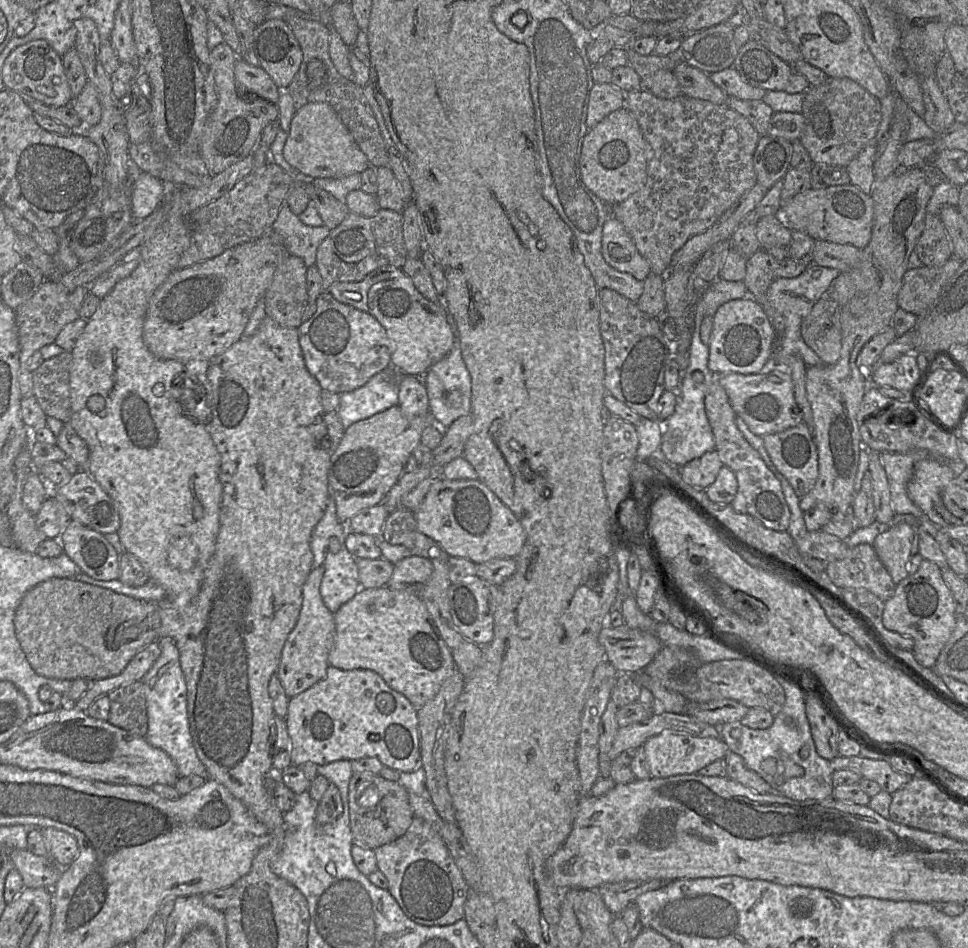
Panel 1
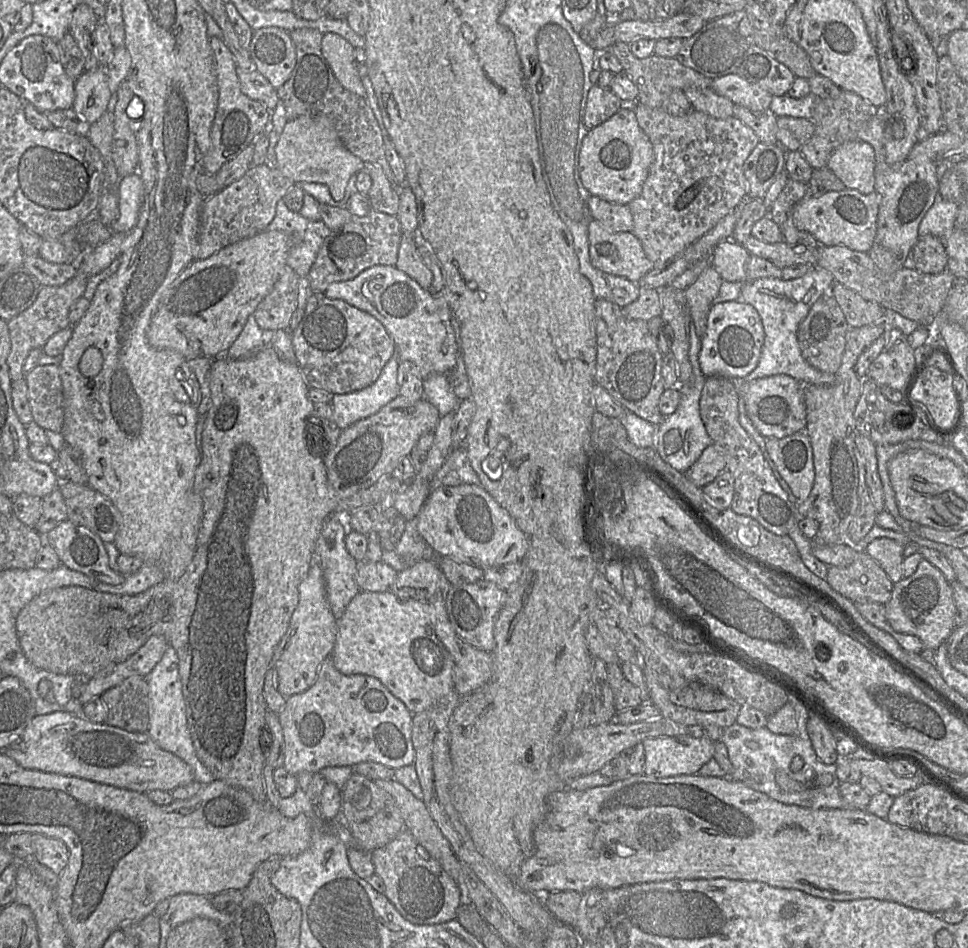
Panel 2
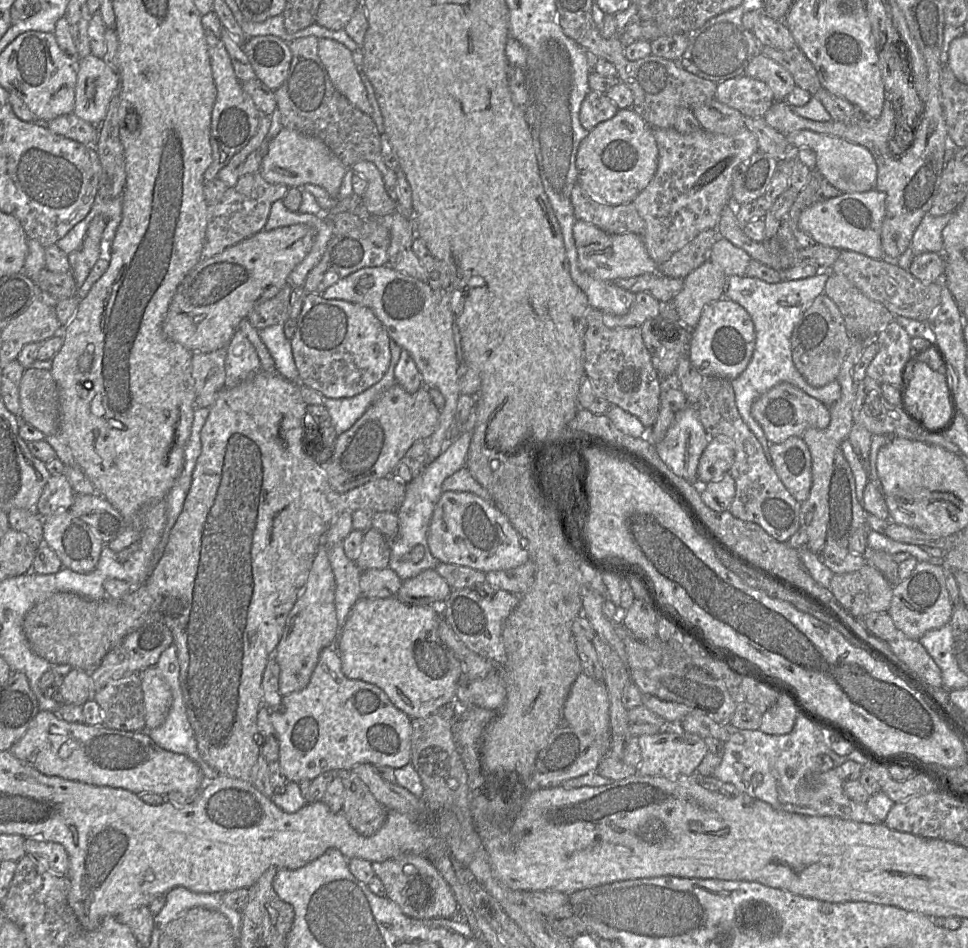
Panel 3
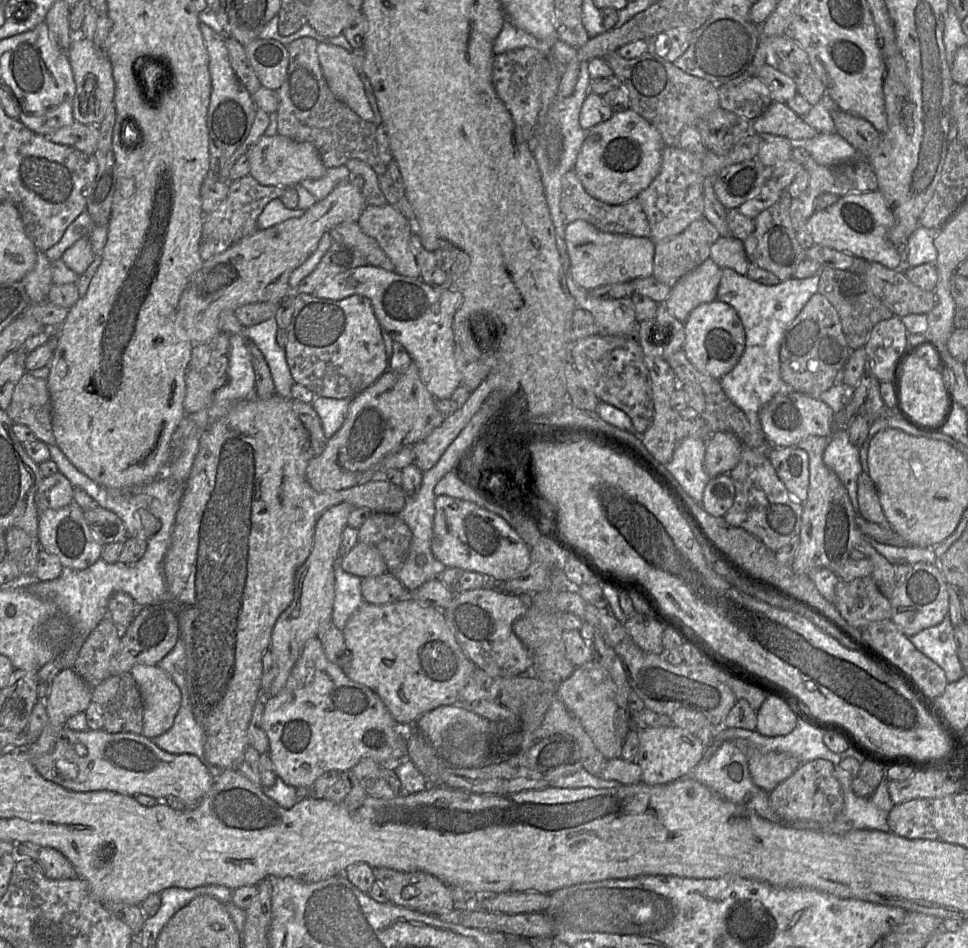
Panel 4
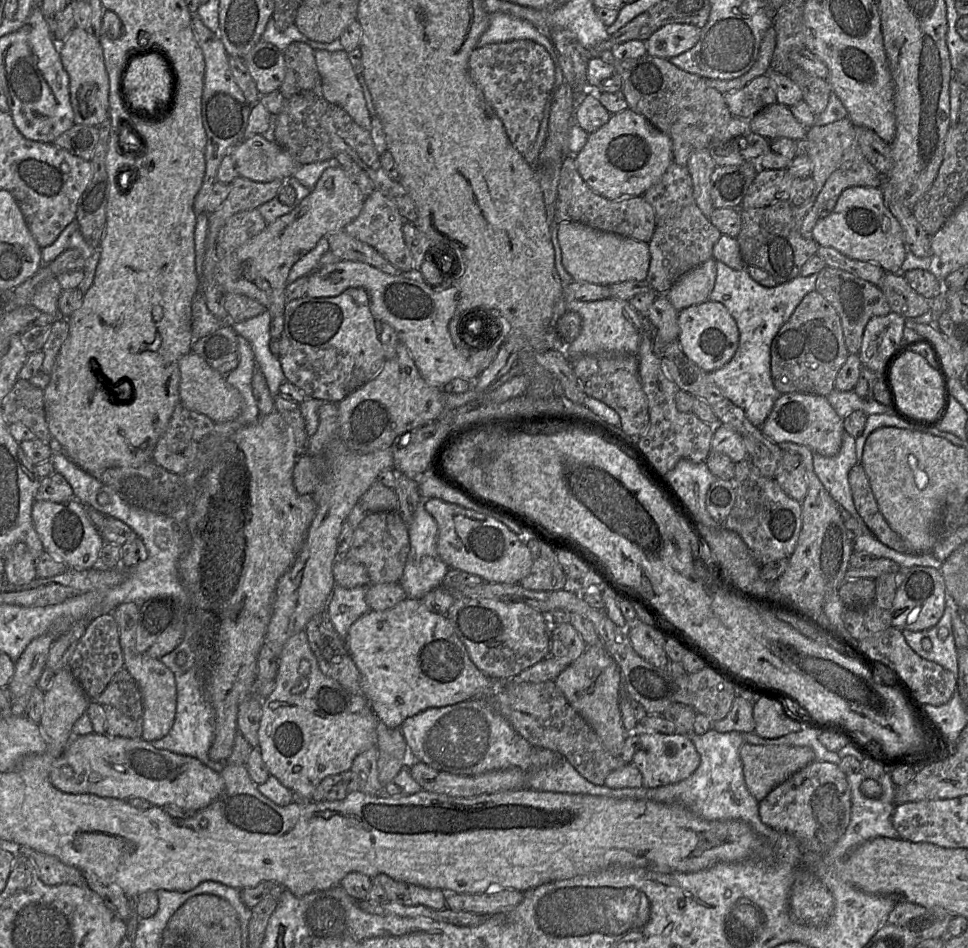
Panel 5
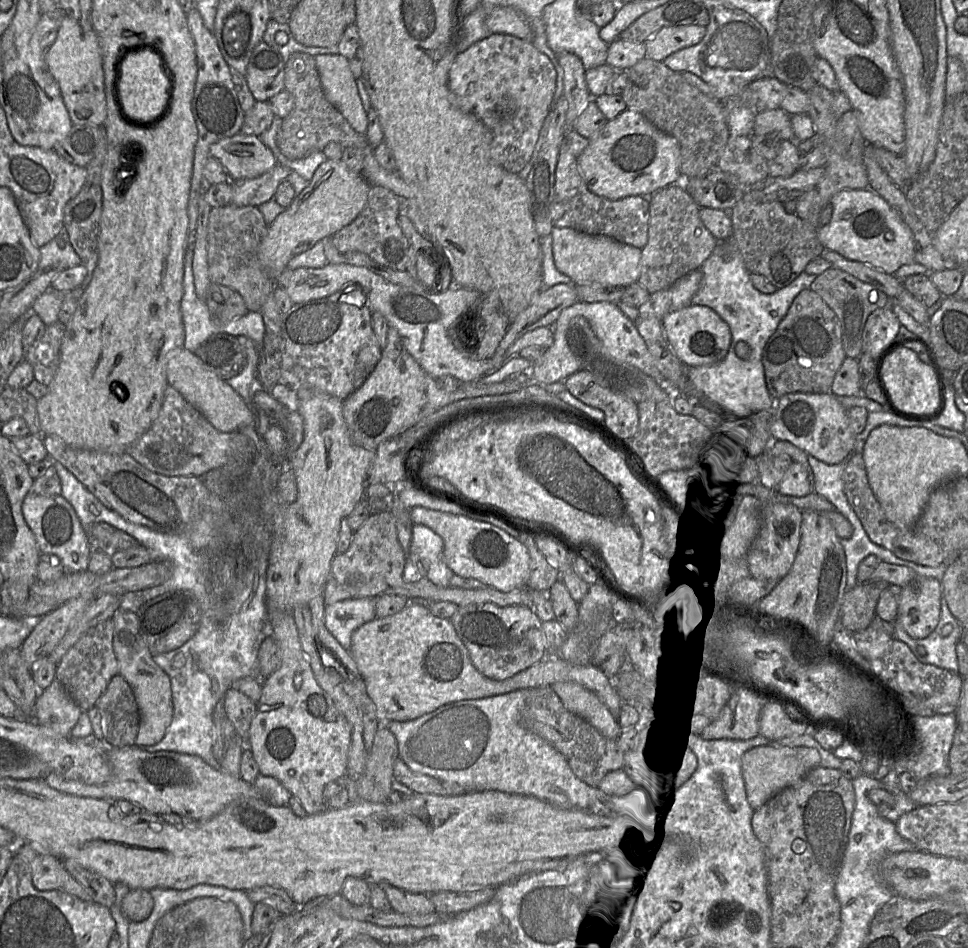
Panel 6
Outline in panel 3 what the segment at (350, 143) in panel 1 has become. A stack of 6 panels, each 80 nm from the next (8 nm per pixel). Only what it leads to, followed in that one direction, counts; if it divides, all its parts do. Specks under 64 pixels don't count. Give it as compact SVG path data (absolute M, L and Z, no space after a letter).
M283 127L268 141L258 172L268 183L285 184L289 188L315 184L323 187L335 198L339 195L347 168L350 167L346 167L320 139Z

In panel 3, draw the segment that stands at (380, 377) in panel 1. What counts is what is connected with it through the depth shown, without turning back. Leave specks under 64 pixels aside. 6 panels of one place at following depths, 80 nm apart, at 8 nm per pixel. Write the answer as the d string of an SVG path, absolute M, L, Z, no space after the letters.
M392 339L390 340L390 351L389 367L376 384L353 397L338 399L324 397L323 405L329 412L337 435L350 429L378 397L396 383L394 370L402 349Z

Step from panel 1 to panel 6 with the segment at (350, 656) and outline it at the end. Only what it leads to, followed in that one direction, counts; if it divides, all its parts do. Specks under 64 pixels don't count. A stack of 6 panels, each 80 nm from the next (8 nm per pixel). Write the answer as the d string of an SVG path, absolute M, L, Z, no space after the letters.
M411 601L394 615L384 618L376 617L361 625L352 633L350 654L365 683L366 692L375 706L377 720L380 726L385 727L392 721L403 722L416 719L449 703L501 695L524 688L551 686L560 681L572 681L584 686L593 692L616 718L622 704L613 681L600 667L593 664L572 665L557 654L546 653L546 657L541 661L505 680L493 680L482 675L473 666L468 651L458 637L450 619L433 615L424 601Z

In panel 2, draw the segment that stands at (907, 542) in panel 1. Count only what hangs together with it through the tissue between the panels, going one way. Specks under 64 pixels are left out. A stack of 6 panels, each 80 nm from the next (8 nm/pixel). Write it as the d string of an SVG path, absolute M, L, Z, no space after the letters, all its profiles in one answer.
M881 537L873 540L865 552L885 571L893 584L903 579L902 562L905 545L890 538Z

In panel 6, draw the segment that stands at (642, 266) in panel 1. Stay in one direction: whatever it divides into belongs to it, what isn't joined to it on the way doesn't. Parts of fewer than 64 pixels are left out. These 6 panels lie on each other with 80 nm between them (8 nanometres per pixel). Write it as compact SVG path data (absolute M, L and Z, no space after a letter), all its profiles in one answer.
M554 227L551 237L555 266L561 273L569 276L574 285L601 284L627 287L638 282L641 249L607 236L588 235L572 228Z

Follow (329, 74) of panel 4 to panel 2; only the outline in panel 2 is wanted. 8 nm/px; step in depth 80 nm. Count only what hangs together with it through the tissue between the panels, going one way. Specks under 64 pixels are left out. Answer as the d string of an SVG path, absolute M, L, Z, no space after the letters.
M328 32L323 34L321 50L339 83L366 99L366 90L356 67L354 47L340 35Z

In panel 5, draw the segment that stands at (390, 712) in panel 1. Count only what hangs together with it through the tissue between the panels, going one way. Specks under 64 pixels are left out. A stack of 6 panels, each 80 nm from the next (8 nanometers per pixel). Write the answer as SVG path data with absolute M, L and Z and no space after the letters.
M300 631L289 638L279 656L279 670L275 678L276 687L273 692L263 701L262 717L258 730L259 747L263 761L265 762L270 775L275 776L285 787L302 794L308 800L311 799L319 783L327 776L342 774L350 770L354 758L361 752L376 747L378 718L373 712L364 694L354 694L345 689L337 680L326 676L320 670L317 659L312 652L305 631Z

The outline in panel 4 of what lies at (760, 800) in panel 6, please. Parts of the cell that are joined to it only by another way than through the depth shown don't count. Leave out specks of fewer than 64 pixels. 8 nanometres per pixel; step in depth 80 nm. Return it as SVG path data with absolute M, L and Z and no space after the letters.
M736 739L734 743L747 757L753 783L768 793L801 766L801 762L790 753L761 752L745 739Z

